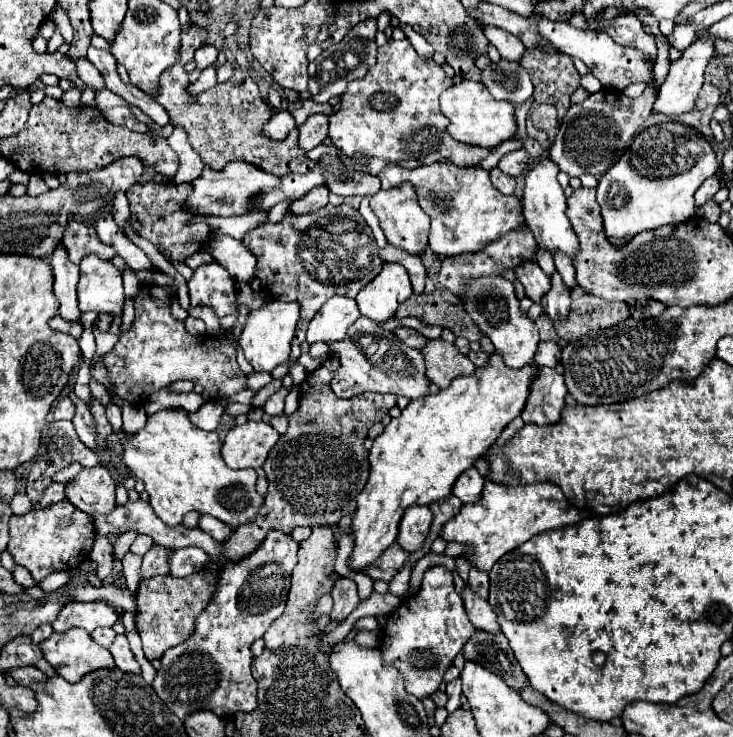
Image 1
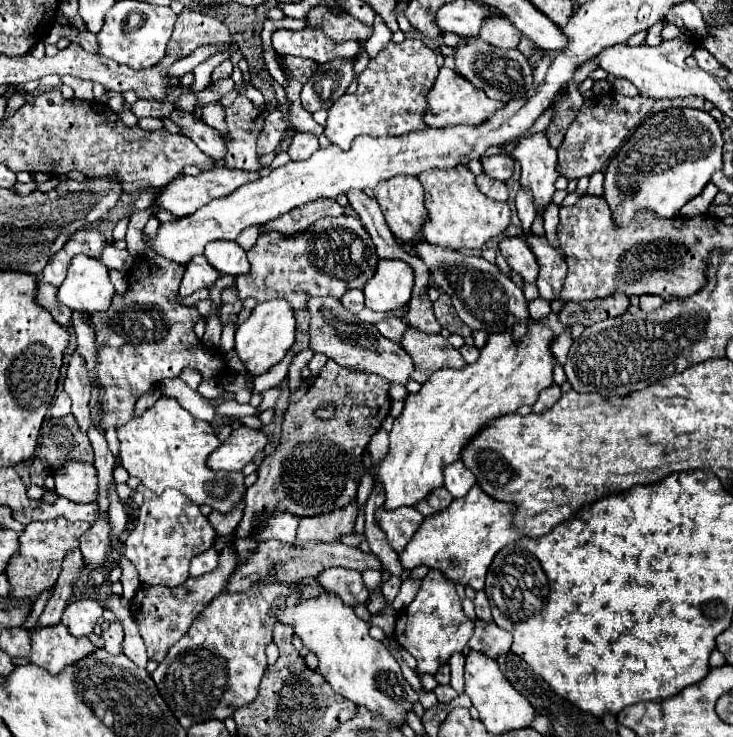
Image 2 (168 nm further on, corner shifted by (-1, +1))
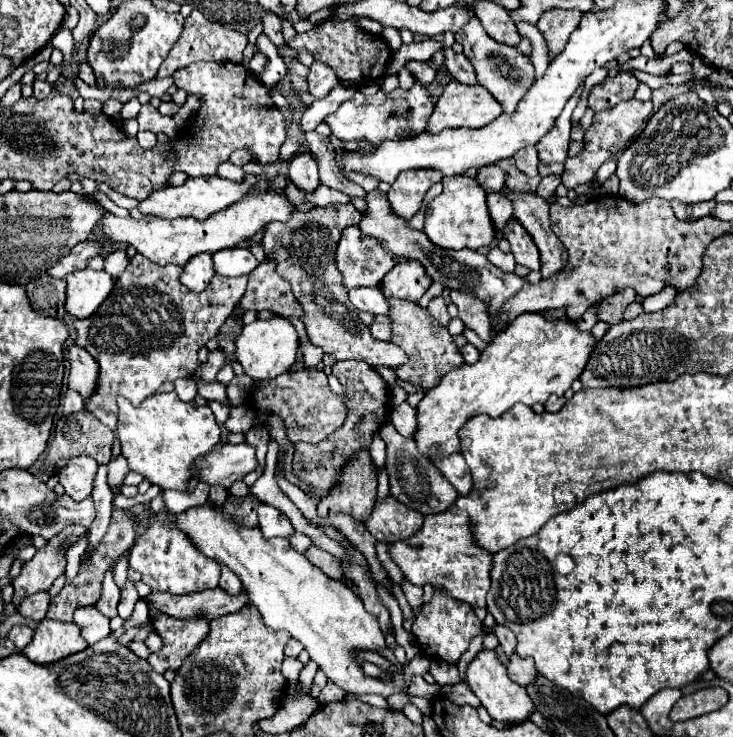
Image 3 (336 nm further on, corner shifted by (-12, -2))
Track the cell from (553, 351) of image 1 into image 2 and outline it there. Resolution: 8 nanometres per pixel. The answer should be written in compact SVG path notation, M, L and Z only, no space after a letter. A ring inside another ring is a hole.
M567 328L563 334L559 334L559 336L555 338L555 342L553 342L553 346L551 346L551 352L553 352L555 358L559 360L559 364L565 362L571 342L573 342L573 338L571 338L571 330L569 330L569 328Z

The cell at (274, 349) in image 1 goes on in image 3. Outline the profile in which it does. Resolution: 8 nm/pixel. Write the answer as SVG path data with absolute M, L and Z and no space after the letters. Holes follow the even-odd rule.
M274 315L270 319L256 319L254 323L244 325L242 335L234 341L234 345L236 345L236 359L244 367L246 375L252 379L266 381L286 373L292 367L300 347L300 339L298 339L296 327L288 317Z

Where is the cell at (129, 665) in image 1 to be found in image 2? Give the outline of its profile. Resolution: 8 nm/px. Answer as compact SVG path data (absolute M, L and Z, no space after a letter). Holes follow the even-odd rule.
M115 618L113 624L109 626L107 632L103 632L105 638L105 650L113 652L113 654L121 654L121 642L123 642L123 626L121 622Z

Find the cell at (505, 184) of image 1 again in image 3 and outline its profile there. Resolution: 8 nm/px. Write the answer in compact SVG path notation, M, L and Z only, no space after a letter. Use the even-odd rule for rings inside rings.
M498 191L498 193L488 193L486 201L488 201L488 209L490 209L490 215L492 215L492 221L494 221L496 229L500 231L500 229L506 225L508 217L512 215L512 203L510 203L510 199L508 199L504 193L500 193L500 191Z

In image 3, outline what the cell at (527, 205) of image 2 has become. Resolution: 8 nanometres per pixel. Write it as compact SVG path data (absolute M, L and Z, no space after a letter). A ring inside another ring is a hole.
M548 175L548 177L544 177L544 179L540 181L540 185L538 185L538 189L536 189L536 195L540 195L542 199L550 199L550 197L554 195L554 191L556 191L558 185L560 185L560 179L554 177L554 175Z

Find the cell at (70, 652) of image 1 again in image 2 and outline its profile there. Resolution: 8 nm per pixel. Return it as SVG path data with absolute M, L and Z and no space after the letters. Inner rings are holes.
M63 624L37 626L31 630L29 662L45 668L49 674L57 674L65 664L81 660L81 656L87 656L93 648L89 638L69 636L69 628Z

